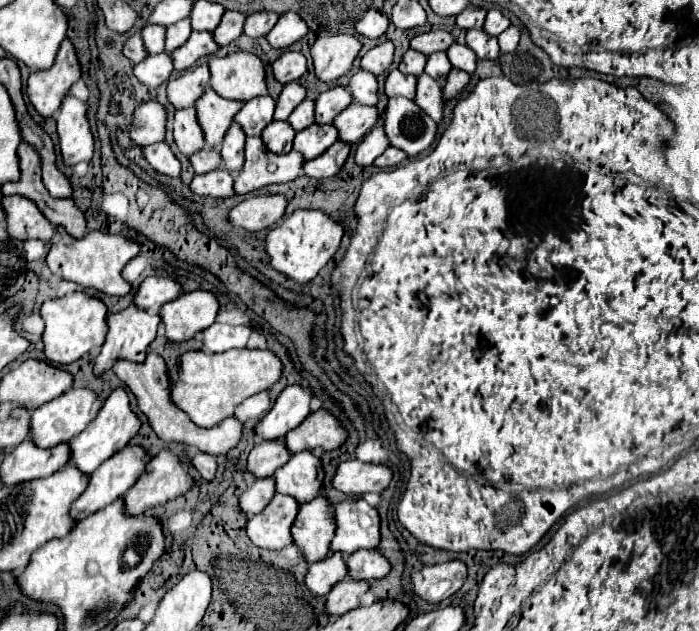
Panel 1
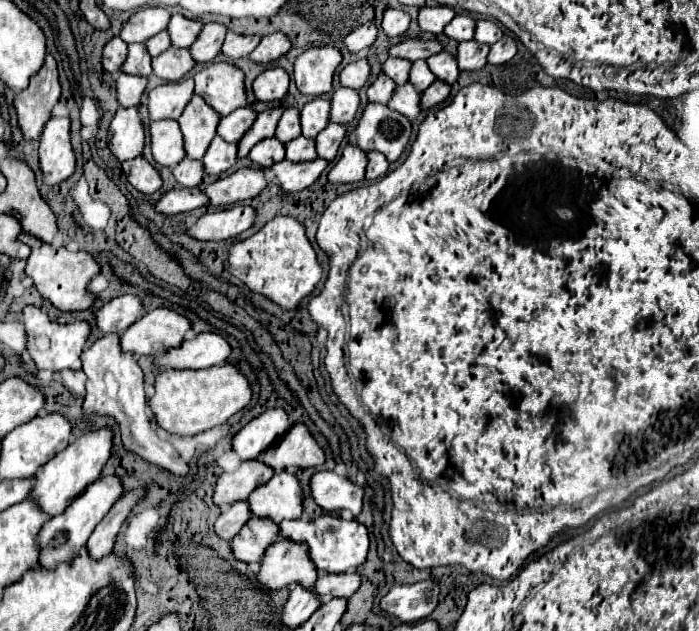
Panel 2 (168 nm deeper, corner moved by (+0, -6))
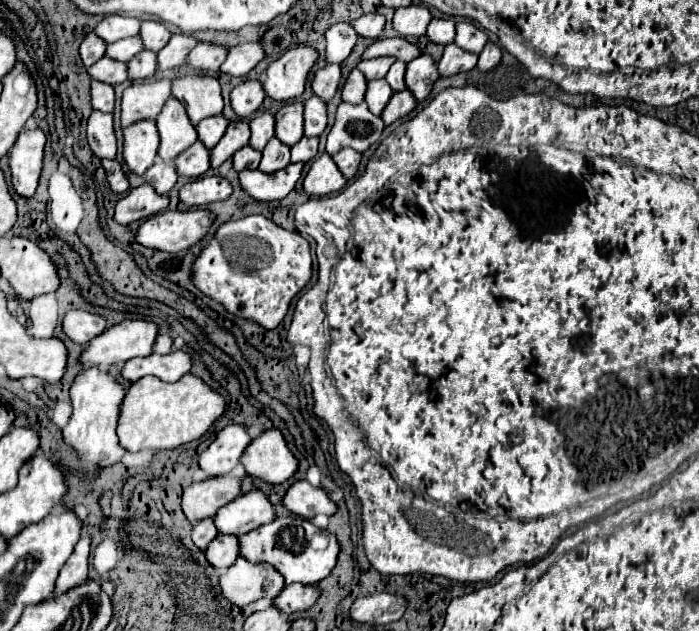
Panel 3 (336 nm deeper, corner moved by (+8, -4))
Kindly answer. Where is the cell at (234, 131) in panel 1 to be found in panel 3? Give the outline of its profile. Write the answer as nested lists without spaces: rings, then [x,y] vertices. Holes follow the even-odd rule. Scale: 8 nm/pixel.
[[[195,142],[181,156],[177,156],[175,164],[177,164],[179,176],[187,176],[187,178],[203,176],[211,168],[211,164],[209,164],[209,150],[211,148],[205,148],[205,144]]]

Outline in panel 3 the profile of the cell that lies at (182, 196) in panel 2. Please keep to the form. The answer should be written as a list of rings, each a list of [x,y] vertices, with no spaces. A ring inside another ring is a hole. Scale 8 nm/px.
[[[149,184],[131,188],[125,198],[121,198],[115,206],[115,220],[119,224],[133,224],[155,216],[169,208],[169,196],[157,196]]]

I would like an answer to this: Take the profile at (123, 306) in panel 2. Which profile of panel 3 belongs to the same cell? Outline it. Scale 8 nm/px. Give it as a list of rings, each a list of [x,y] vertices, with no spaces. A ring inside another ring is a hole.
[[[69,310],[63,318],[65,334],[77,344],[87,344],[107,328],[107,320],[89,310]]]

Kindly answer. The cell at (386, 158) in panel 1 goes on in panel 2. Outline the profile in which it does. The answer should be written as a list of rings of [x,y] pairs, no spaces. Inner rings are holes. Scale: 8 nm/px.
[[[367,152],[367,168],[365,168],[365,178],[367,180],[375,180],[379,176],[383,176],[389,170],[389,162],[383,154],[377,152]]]

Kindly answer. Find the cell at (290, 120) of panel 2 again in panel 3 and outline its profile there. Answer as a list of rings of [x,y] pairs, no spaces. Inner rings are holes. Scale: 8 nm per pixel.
[[[265,112],[265,114],[251,120],[251,142],[249,144],[255,150],[263,150],[265,144],[275,136],[275,132],[273,132],[273,116],[275,114]]]

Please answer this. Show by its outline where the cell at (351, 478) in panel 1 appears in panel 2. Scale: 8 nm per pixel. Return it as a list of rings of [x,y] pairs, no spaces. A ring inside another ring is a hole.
[[[315,472],[309,486],[311,496],[319,508],[327,512],[351,510],[353,516],[361,512],[363,488],[353,484],[349,478],[337,476],[335,472]]]

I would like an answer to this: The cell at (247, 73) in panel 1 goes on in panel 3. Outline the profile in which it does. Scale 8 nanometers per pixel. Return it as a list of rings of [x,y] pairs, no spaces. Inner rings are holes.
[[[189,74],[175,78],[173,96],[185,104],[193,124],[199,124],[203,118],[217,116],[223,112],[221,84],[213,76]]]

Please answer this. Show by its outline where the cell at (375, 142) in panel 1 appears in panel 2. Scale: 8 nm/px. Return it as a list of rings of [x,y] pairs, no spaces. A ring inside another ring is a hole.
[[[345,146],[339,160],[331,166],[327,180],[331,184],[353,184],[365,178],[365,152],[357,146]]]

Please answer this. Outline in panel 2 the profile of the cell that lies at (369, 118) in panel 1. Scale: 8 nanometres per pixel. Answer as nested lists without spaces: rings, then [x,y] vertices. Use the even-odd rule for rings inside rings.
[[[327,126],[325,130],[321,130],[315,138],[317,156],[331,162],[337,156],[339,144],[345,140],[345,134],[347,134],[347,126]]]

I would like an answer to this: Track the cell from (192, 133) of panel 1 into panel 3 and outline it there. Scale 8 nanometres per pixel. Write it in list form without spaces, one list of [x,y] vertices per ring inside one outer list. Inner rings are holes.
[[[141,120],[123,130],[125,136],[125,166],[135,174],[147,172],[149,164],[157,158],[157,122],[155,120]]]

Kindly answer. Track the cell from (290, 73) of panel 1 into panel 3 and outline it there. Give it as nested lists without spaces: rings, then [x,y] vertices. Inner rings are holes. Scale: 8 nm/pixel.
[[[247,80],[231,92],[231,106],[241,118],[251,116],[263,104],[263,100],[265,92],[261,92],[261,80]]]

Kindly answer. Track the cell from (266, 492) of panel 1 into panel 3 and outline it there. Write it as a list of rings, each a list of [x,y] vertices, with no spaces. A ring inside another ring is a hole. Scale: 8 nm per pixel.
[[[209,518],[209,520],[199,520],[199,522],[195,522],[193,524],[193,534],[191,534],[191,538],[193,538],[193,542],[199,546],[199,548],[207,548],[207,544],[217,536],[219,532],[217,532],[217,528],[215,528],[215,524],[213,524],[213,518]]]

